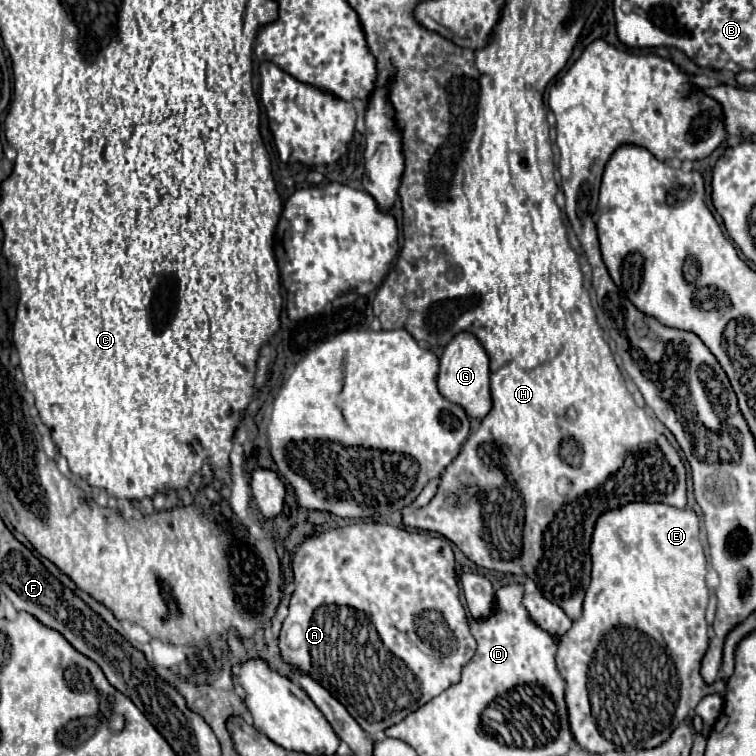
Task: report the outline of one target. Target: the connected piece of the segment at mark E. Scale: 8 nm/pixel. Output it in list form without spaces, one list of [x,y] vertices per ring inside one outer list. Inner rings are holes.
[[[629,502],[629,506],[619,506],[617,510],[605,510],[601,518],[597,518],[597,526],[593,528],[593,542],[589,546],[591,552],[591,584],[585,592],[585,602],[583,602],[583,616],[573,622],[573,626],[559,638],[559,652],[557,652],[557,668],[559,674],[567,682],[567,708],[569,708],[569,722],[571,730],[575,736],[575,742],[581,748],[587,748],[589,752],[603,754],[607,750],[617,750],[617,752],[635,752],[643,748],[655,748],[661,742],[669,738],[673,728],[677,728],[693,710],[699,700],[707,694],[719,692],[725,696],[725,682],[719,678],[715,684],[707,686],[699,674],[701,668],[701,658],[709,646],[709,636],[707,636],[707,622],[705,622],[705,608],[709,602],[709,588],[705,584],[705,574],[707,574],[707,558],[703,554],[703,546],[699,542],[699,516],[693,510],[687,508],[675,508],[675,506],[665,506],[661,502]]]

